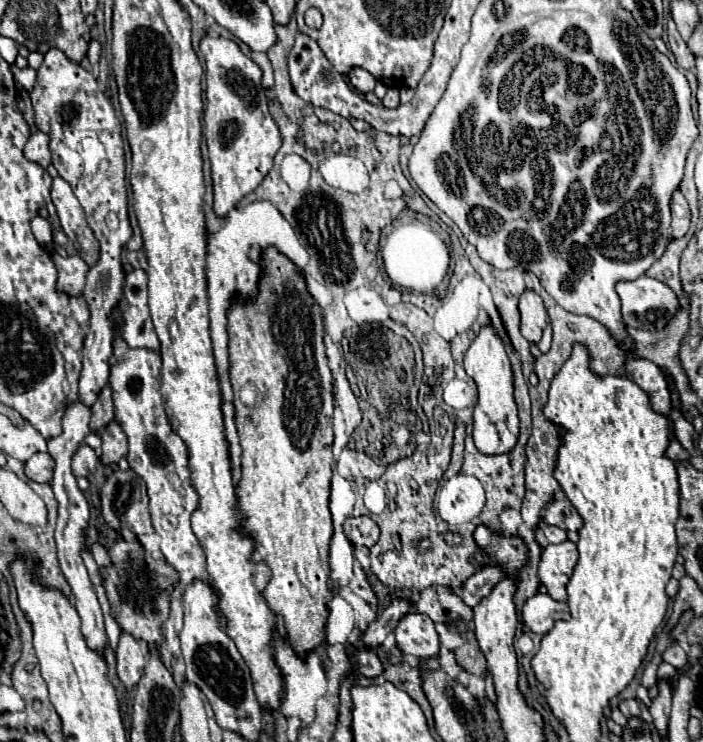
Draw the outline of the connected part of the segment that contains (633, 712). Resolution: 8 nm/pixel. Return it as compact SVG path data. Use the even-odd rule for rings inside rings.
M623 700L619 704L619 710L623 712L625 718L637 718L639 716L639 704L637 704L637 700Z

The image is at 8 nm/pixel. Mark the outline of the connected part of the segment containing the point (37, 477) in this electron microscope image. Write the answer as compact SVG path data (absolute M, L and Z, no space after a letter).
M37 452L35 456L31 456L25 462L25 476L33 482L51 482L53 466L55 466L55 462L51 462L49 454Z

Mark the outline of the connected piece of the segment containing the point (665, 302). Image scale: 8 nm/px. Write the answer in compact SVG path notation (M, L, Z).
M639 276L637 280L619 280L615 290L621 298L623 322L631 328L661 330L679 308L673 290L649 276Z

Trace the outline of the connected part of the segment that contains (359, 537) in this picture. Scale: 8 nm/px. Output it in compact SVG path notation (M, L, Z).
M349 516L347 522L343 522L343 530L353 546L371 548L379 540L379 528L369 516Z

